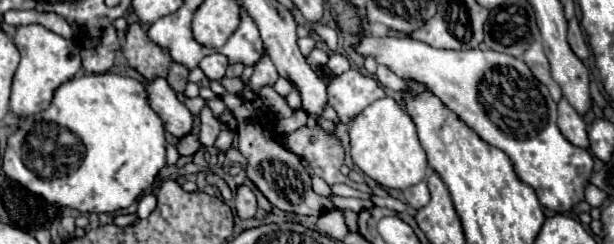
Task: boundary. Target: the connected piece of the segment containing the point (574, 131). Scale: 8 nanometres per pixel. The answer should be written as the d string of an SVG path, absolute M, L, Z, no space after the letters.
M562 98L558 102L558 128L564 134L568 142L572 142L578 148L588 148L588 136L586 136L586 122L584 118Z

